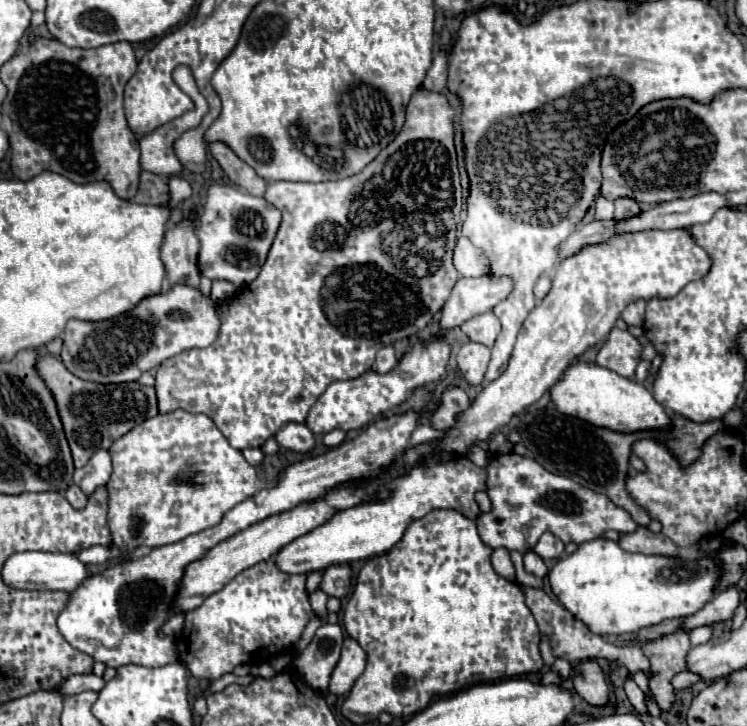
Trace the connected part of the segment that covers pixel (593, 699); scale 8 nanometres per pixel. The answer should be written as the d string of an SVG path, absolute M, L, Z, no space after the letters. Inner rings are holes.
M592 660L580 664L576 668L576 676L574 676L574 690L576 694L586 700L588 704L592 706L598 706L598 708L604 708L608 704L608 684L606 684L606 678L600 670L600 666Z

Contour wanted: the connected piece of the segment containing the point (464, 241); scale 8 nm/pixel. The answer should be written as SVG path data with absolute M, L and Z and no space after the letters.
M464 236L458 238L454 248L454 266L460 276L484 276L488 272L488 260L482 252Z

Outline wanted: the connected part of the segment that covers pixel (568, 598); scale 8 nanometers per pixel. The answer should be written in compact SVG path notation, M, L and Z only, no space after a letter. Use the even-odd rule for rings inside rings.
M596 538L578 546L576 552L560 558L548 574L554 596L560 604L582 620L590 632L598 636L608 634L628 634L638 632L644 626L660 624L668 618L696 614L708 600L714 598L714 590L720 576L720 564L712 558L684 560L684 558L664 558L664 556L646 556L632 554L622 550L616 542L608 538Z

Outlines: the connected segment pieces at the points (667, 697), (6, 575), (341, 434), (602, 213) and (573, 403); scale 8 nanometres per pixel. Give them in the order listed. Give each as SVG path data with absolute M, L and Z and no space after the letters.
M676 630L674 634L648 642L642 650L652 664L654 676L650 680L650 690L656 696L656 704L662 710L670 710L674 700L674 688L670 686L670 678L686 670L690 638L684 630Z
M20 552L6 560L2 578L12 588L22 590L66 590L74 592L90 576L88 566L76 554L48 554L48 552Z
M332 430L332 432L328 432L328 434L322 436L322 444L334 448L334 446L342 444L344 438L346 438L346 432L344 432L344 430Z
M602 196L596 198L596 214L594 220L612 220L614 218L614 204Z
M584 362L570 364L562 380L558 380L552 386L550 394L552 394L552 402L560 412L568 416L576 416L598 428L608 428L624 434L672 428L670 414L654 400L654 396L642 384L624 378L608 368L600 368L596 364L584 364Z

